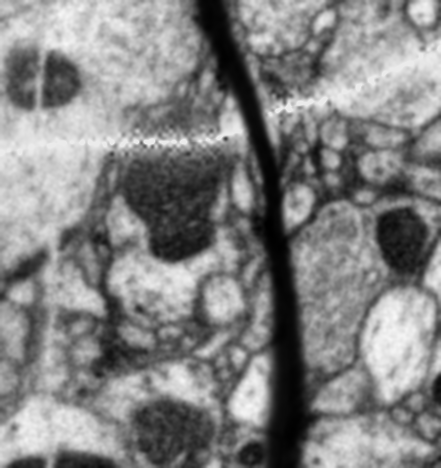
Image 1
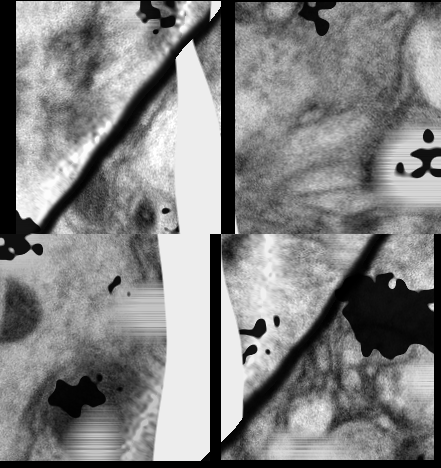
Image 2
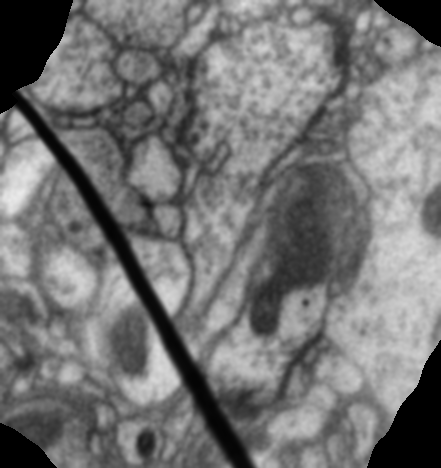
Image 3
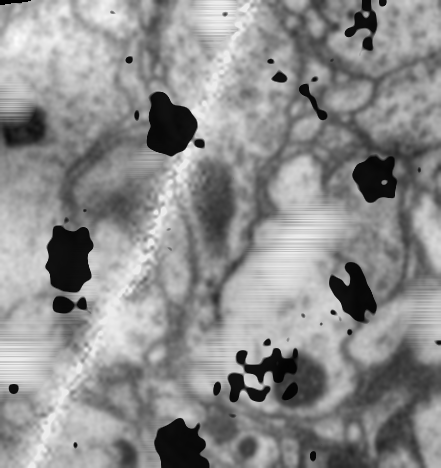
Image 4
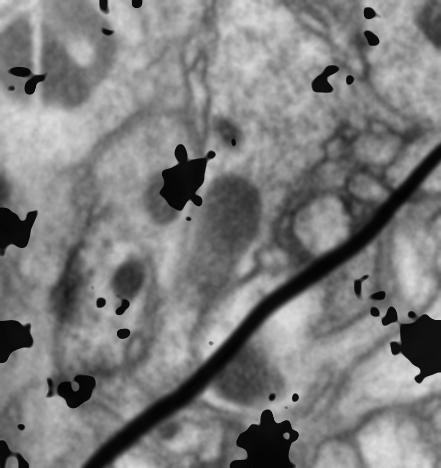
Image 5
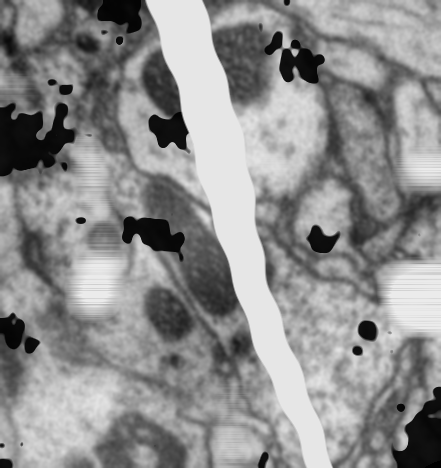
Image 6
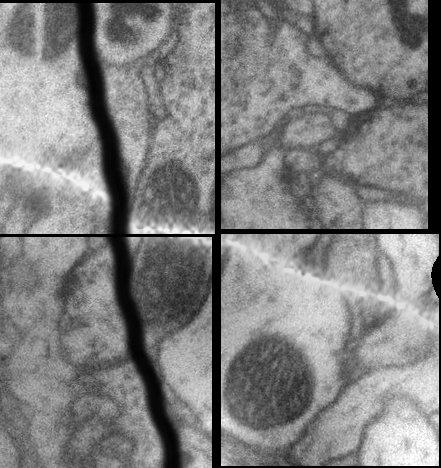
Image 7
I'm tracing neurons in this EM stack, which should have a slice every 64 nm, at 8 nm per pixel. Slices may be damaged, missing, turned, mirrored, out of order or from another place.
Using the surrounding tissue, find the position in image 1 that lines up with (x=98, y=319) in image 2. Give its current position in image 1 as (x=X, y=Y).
(x=152, y=80)

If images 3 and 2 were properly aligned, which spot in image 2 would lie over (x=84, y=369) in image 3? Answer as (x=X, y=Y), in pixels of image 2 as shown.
(x=282, y=198)

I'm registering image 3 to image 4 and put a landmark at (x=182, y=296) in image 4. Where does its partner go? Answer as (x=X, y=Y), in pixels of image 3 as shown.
(x=222, y=317)

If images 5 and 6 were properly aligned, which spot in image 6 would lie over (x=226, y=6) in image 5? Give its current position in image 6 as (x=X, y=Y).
(x=293, y=453)

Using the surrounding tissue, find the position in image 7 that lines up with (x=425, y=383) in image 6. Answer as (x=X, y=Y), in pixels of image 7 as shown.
(x=318, y=7)

